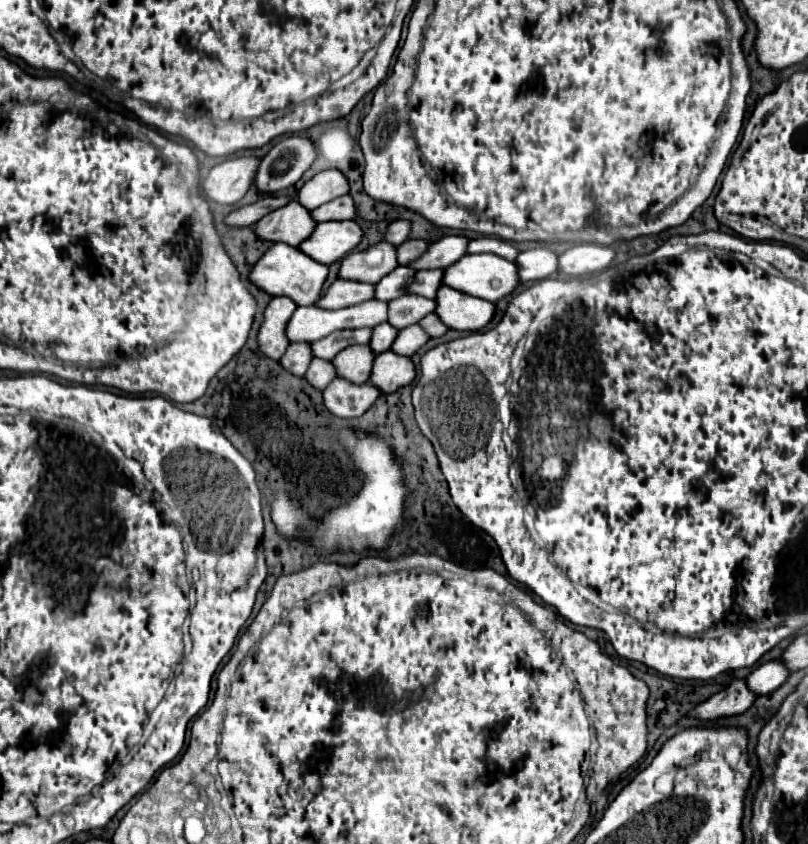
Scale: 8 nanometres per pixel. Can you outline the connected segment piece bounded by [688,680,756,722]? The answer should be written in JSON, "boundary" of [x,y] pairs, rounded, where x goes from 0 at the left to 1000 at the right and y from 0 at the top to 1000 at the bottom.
{"boundary":[[[908,806],[894,820],[861,834],[851,844],[851,848],[861,851],[866,855],[884,855],[889,851],[903,851],[903,848],[913,848],[913,846],[923,844],[933,829],[936,829],[936,825],[923,815],[923,808]]]}

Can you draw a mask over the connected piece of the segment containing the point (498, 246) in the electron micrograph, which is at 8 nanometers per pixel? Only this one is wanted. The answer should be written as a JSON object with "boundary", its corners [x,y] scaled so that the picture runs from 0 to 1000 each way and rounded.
{"boundary":[[[589,282],[589,284],[582,284],[579,301],[597,301],[597,299],[614,301],[614,303],[626,306],[626,308],[636,308],[641,303],[641,296],[631,287],[624,287],[619,282]]]}

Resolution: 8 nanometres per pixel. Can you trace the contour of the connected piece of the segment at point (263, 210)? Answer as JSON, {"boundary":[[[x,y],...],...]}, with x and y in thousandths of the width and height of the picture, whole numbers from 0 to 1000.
{"boundary":[[[332,232],[332,235],[324,235],[309,244],[300,244],[295,249],[287,249],[280,258],[277,258],[277,265],[280,268],[297,268],[297,270],[304,270],[304,268],[314,268],[324,256],[329,256],[332,251],[356,242],[359,235],[344,235],[344,232]]]}

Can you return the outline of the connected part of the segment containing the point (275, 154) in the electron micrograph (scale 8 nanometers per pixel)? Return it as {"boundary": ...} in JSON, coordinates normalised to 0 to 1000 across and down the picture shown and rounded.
{"boundary":[[[359,161],[347,166],[337,178],[324,187],[317,204],[317,223],[327,230],[347,227],[381,201],[389,192],[391,180],[384,166],[371,161]]]}

